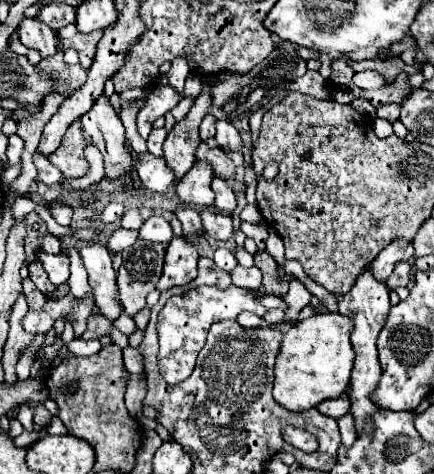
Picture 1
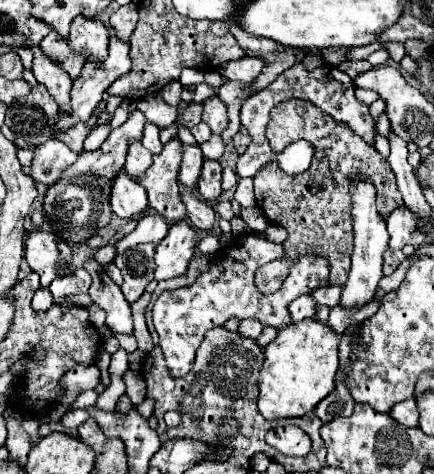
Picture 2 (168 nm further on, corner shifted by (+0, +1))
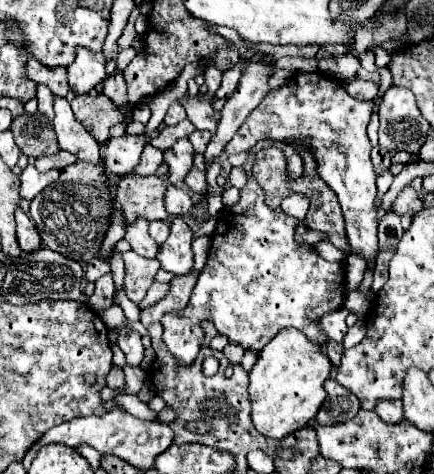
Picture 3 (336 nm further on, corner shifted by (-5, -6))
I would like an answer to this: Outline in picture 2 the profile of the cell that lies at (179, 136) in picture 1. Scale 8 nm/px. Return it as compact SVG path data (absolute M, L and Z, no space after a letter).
M173 137L165 143L163 151L153 157L153 165L145 173L145 177L137 179L147 189L149 207L153 207L159 215L169 221L187 219L187 209L181 201L179 193L179 169L181 169L181 141Z

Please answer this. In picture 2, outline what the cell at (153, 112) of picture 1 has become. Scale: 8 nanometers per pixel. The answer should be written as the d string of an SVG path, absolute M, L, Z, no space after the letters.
M135 109L121 127L111 131L107 141L97 151L81 153L79 159L63 173L63 177L47 189L43 209L45 209L47 221L53 223L57 237L65 239L67 243L85 243L91 235L95 235L101 227L105 227L109 223L111 179L125 165L125 153L127 153L131 141L141 139L145 123L147 123L145 115L139 109Z

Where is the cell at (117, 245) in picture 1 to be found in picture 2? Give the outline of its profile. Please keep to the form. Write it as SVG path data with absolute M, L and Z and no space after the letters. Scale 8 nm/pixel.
M115 241L115 243L107 243L107 245L99 247L97 253L95 253L95 259L97 259L101 265L107 265L109 261L115 259L115 255L117 255L117 245L119 245L119 241Z

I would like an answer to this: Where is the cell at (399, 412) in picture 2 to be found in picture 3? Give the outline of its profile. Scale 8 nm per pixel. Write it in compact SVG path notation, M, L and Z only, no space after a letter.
M378 400L374 412L388 424L396 424L404 418L402 412L402 402L400 400Z

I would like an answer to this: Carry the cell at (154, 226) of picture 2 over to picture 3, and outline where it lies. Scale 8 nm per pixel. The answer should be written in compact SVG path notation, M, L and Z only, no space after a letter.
M150 222L150 228L148 228L150 236L162 244L166 238L168 238L168 232L170 232L170 224L168 222Z

